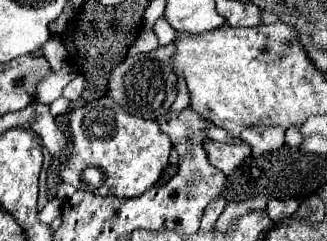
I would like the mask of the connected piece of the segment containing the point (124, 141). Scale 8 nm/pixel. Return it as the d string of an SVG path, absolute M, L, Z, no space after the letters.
M108 96L88 102L70 116L72 152L60 168L60 178L78 190L92 190L96 194L112 194L118 198L132 198L144 194L160 178L168 166L172 142L160 130L156 120L136 118Z

